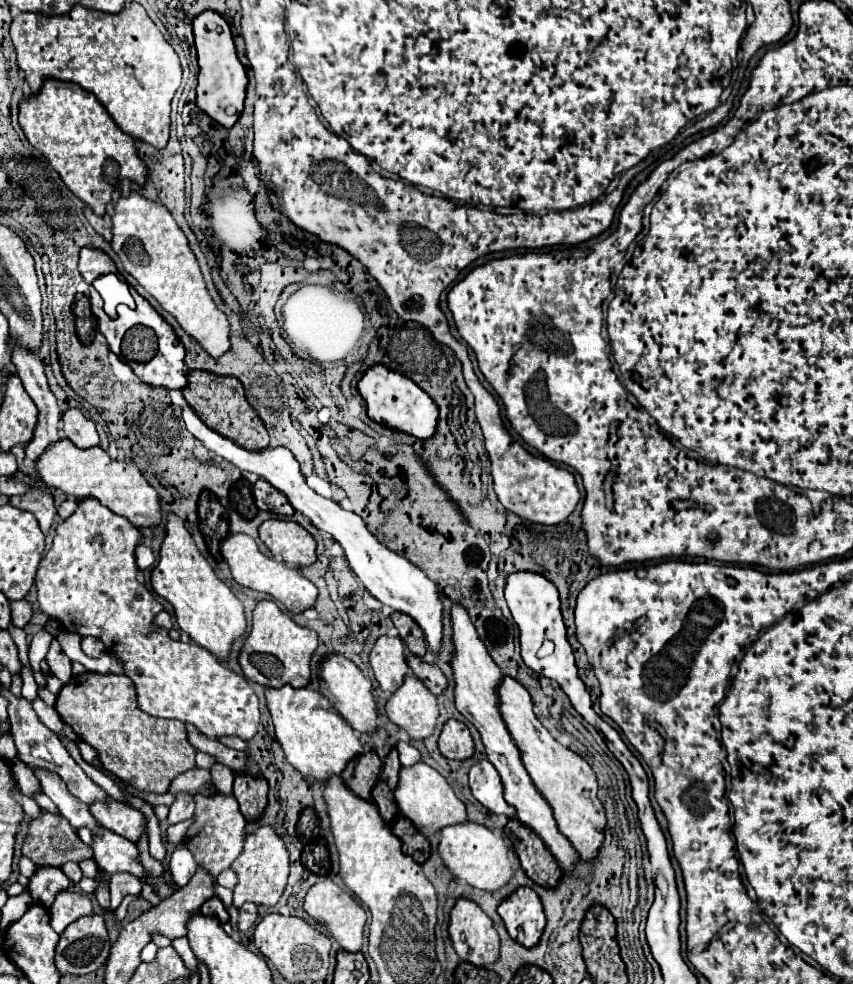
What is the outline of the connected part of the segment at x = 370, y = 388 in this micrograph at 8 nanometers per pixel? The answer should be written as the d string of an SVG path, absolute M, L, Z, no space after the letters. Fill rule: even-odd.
M374 365L358 383L358 391L368 407L368 417L392 431L408 433L416 439L430 439L438 427L438 405L408 377L390 371L384 365Z

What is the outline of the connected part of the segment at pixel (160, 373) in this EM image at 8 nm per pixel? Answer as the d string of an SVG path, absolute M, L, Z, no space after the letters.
M162 317L146 325L154 329L160 347L154 359L144 363L144 369L134 369L134 373L152 387L184 389L188 381L186 381L186 365L184 365L184 347L180 339Z

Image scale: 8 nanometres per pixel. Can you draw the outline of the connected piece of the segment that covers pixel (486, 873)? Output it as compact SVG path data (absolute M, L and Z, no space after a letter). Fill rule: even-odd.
M466 821L462 825L454 825L454 827L442 829L440 835L442 835L440 847L438 847L440 857L444 859L444 863L450 869L450 873L456 879L466 881L470 887L494 893L494 891L500 889L500 879L508 881L514 875L512 863L508 859L506 843L500 837L496 837L490 829L486 829L484 825Z

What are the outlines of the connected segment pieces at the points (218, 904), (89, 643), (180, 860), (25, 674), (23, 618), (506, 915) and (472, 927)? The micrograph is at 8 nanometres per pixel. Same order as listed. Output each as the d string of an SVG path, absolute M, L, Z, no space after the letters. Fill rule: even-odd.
M212 897L212 899L208 899L202 907L200 907L200 913L202 915L208 915L208 917L216 917L222 925L224 923L228 923L228 911L224 909L224 905L222 905L222 901L218 899L218 897Z
M82 637L82 651L84 651L88 657L98 657L98 655L104 653L104 647L102 647L102 641L100 641L100 639Z
M186 845L176 847L176 851L170 857L170 869L172 869L172 879L178 887L184 887L196 873L196 861Z
M24 667L24 671L22 671L22 681L24 681L24 685L22 685L22 695L24 695L28 701L32 701L32 699L38 695L38 685L36 685L32 673L30 673L26 667Z
M24 599L22 601L10 601L10 607L12 607L12 625L24 627L32 617L32 607Z
M520 887L498 907L498 913L516 943L524 947L538 945L546 927L546 915L534 891L530 891L528 887Z
M460 899L450 913L448 931L460 959L486 967L500 957L500 937L490 917L476 903Z

